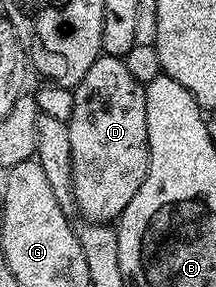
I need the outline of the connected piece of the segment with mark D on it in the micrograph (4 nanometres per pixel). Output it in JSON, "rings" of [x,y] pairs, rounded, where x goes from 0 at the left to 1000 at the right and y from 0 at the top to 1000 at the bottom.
{"rings":[[[560,195],[454,199],[407,258],[333,310],[343,366],[306,422],[333,505],[333,620],[356,721],[403,770],[542,770],[685,606],[685,397],[671,303],[593,247]]]}

